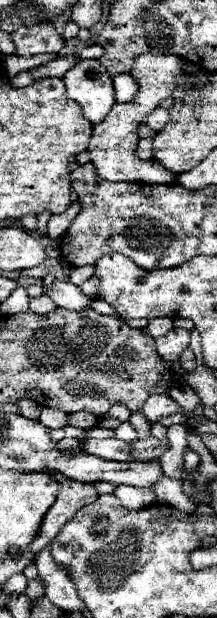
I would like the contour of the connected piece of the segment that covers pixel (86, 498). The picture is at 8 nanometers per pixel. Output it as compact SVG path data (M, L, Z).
M52 474L52 476L62 484L62 490L58 492L56 502L48 510L36 540L32 542L34 554L38 554L44 546L48 546L50 540L56 538L56 534L62 530L62 526L66 522L70 522L82 506L92 504L98 498L98 490L94 484L80 484L80 482L68 480L66 476L60 476L60 474Z

